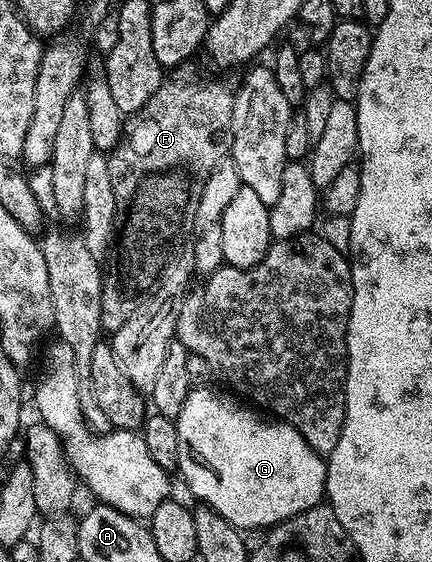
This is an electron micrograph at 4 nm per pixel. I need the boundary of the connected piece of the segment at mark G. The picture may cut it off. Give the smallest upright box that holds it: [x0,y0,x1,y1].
[175,386,328,529]

